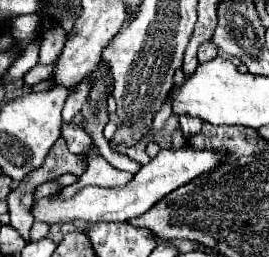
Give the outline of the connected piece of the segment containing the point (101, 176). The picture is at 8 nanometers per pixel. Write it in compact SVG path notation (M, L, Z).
M99 151L93 157L87 157L87 171L81 175L81 179L69 187L63 187L59 193L55 193L53 197L57 199L69 199L75 193L79 193L83 187L87 185L101 185L101 187L121 187L127 185L133 175L115 169Z

